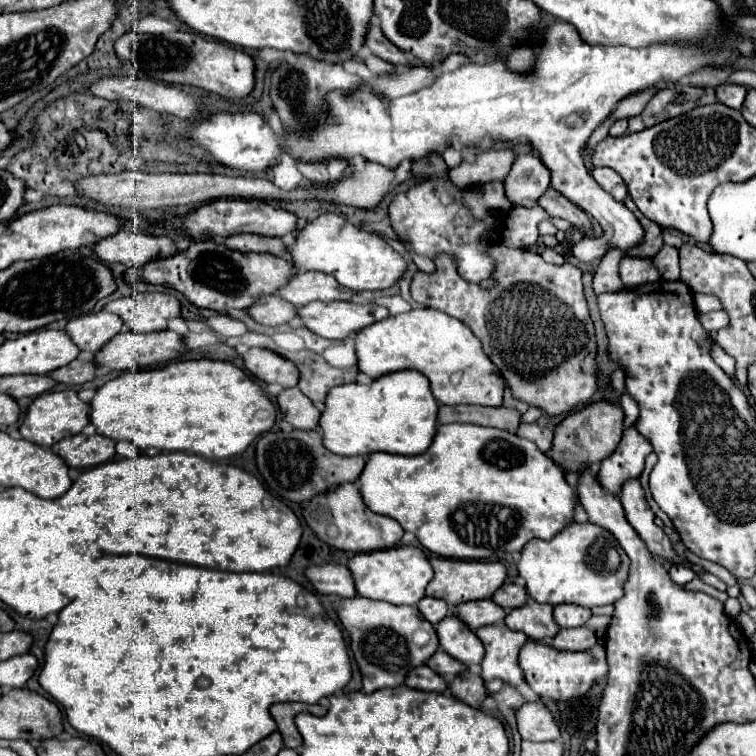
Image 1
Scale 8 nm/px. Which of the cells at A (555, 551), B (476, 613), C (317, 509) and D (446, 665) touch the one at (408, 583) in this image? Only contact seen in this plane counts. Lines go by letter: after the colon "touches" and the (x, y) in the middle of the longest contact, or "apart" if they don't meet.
A: apart
B: apart
C: touches (373, 550)
D: touches (385, 601)

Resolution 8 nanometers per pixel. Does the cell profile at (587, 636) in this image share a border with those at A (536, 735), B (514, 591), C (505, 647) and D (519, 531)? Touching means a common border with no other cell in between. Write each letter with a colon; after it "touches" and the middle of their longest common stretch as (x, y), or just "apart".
A: apart
B: apart
C: apart
D: apart

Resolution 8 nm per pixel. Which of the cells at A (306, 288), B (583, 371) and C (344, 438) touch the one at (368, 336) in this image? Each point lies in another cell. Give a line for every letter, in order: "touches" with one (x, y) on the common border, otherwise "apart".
A: apart
B: touches (472, 333)
C: touches (416, 371)

